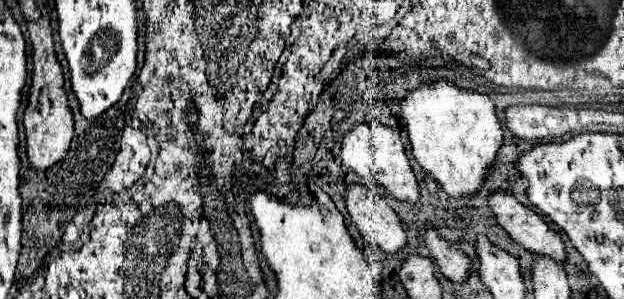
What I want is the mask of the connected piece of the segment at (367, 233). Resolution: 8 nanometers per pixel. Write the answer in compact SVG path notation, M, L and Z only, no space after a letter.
M350 183L344 199L352 223L366 241L376 243L386 253L396 253L406 245L406 231L402 229L402 221L388 207L384 197L370 191L366 185Z

